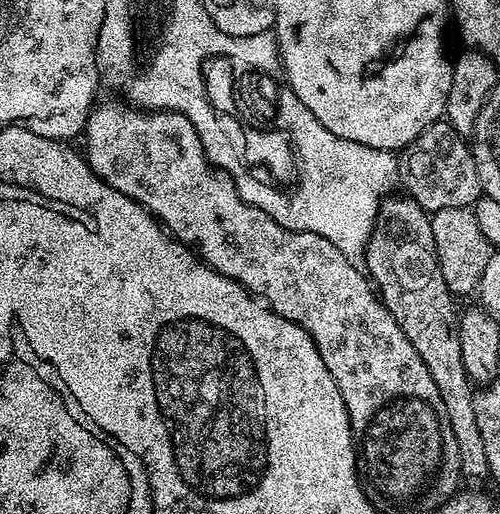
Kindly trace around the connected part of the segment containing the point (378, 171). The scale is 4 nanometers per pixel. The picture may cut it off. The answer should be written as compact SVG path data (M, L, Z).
M291 91L284 94L281 106L286 118L283 131L299 166L300 185L291 196L280 189L283 187L272 182L263 184L256 176L237 177L238 194L250 202L250 206L266 210L266 214L270 214L278 226L286 226L286 230L322 234L326 242L334 242L334 246L342 250L346 262L363 269L364 251L380 209L380 201L398 184L397 157L386 150L362 146L358 142L338 138L338 134L330 134L330 130L326 130L326 126L322 126L322 122L318 122L306 106L302 106L298 94Z

